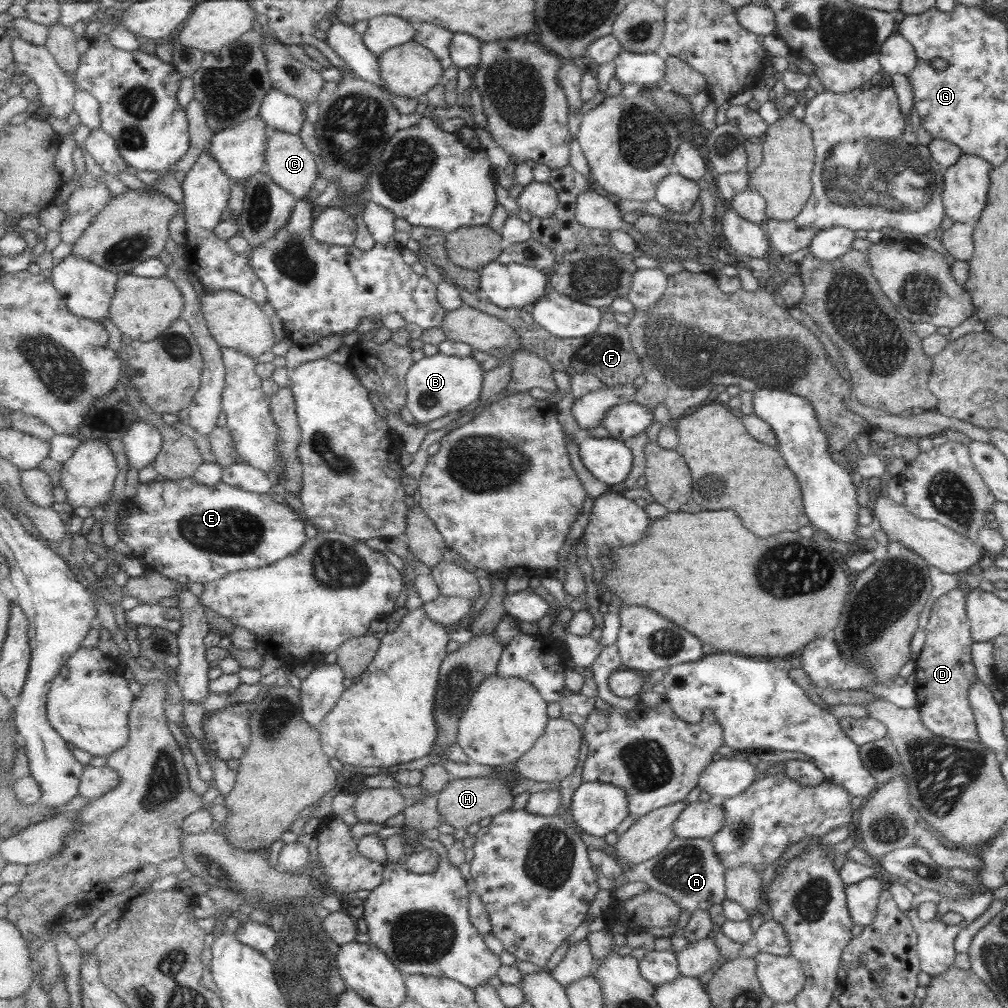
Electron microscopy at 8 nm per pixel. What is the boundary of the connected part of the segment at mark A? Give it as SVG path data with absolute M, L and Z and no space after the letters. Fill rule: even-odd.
M677 837L659 856L639 863L631 867L630 871L623 873L625 878L615 880L615 888L626 883L646 883L650 889L671 897L690 915L697 908L708 910L709 907L723 903L725 872L727 869L716 855L711 840Z

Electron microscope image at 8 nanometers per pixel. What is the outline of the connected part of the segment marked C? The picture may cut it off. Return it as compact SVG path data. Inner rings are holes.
M270 128L267 162L265 164L265 171L273 177L273 181L293 194L296 200L307 199L307 194L313 190L321 170L318 156L308 148L308 145L299 135L272 128Z

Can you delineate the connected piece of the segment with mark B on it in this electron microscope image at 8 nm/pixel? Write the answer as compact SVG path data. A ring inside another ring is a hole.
M441 352L424 356L408 372L408 410L419 423L433 423L451 412L468 410L481 399L485 373L473 356L460 357Z

